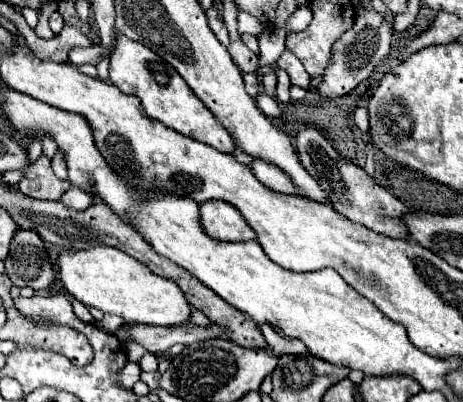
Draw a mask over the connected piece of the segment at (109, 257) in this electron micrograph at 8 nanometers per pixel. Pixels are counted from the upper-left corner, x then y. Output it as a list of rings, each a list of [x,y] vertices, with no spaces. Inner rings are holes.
[[[99,244],[87,250],[63,250],[57,258],[57,276],[63,288],[73,298],[83,302],[87,308],[117,314],[127,324],[139,322],[139,324],[173,326],[187,322],[191,312],[177,284],[153,274],[145,264],[141,264],[133,256],[107,244]]]

